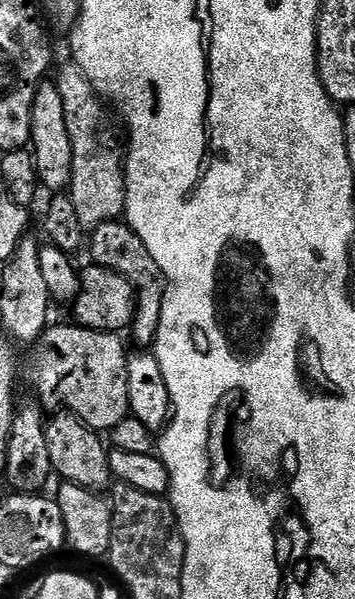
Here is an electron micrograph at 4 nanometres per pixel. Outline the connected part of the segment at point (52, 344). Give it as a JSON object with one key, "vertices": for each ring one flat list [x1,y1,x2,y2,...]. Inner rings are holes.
{"vertices":[[75,323,60,324,45,328,44,333,36,341,32,352,32,380,36,383,39,403,45,409,64,409,77,416,89,428,104,434,118,422,122,422,130,413,128,395,126,394,126,366,128,365,129,349,124,349,121,337,114,332,95,332,82,328]]}

